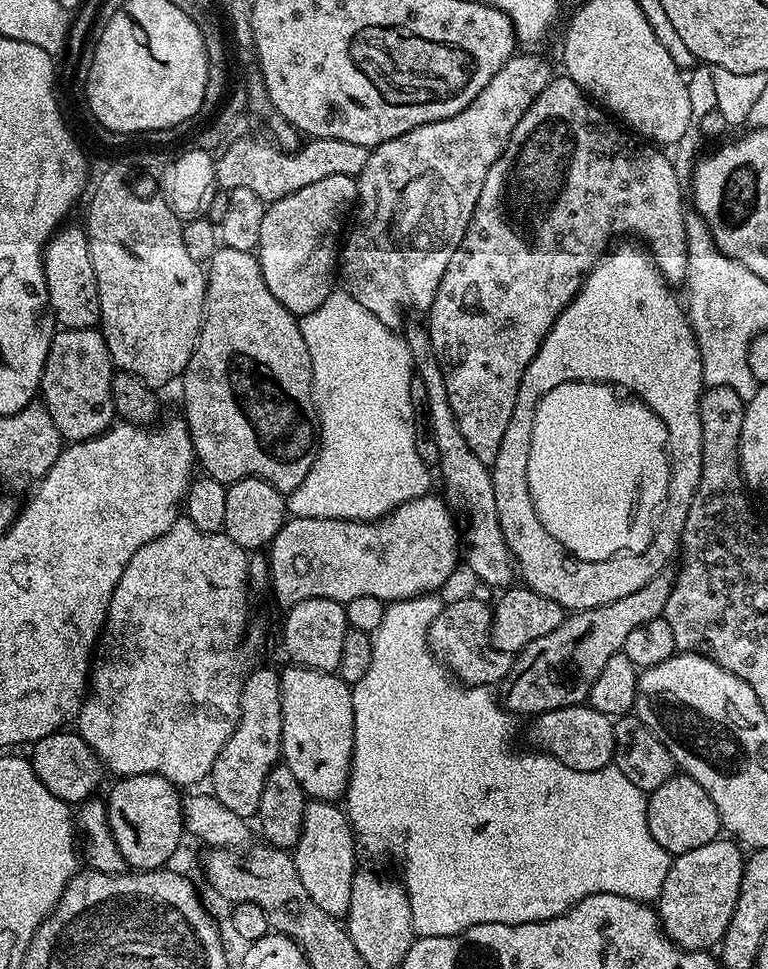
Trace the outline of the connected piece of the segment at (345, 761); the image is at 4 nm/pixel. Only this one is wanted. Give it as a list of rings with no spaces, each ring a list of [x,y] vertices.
[[[288,666],[280,672],[282,694],[282,762],[294,773],[304,795],[312,800],[339,801],[348,790],[348,775],[352,769],[354,750],[354,706],[352,690],[336,672],[319,672],[313,668]]]

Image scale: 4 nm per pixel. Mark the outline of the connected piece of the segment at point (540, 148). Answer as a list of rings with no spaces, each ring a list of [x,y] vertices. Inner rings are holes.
[[[553,78],[540,91],[535,102],[528,107],[526,114],[518,122],[518,126],[514,126],[512,136],[504,147],[504,153],[490,166],[486,178],[482,182],[482,194],[478,194],[478,202],[472,211],[470,226],[438,286],[432,307],[426,313],[426,319],[428,319],[426,327],[430,334],[430,342],[434,346],[438,362],[442,366],[442,378],[446,378],[446,394],[450,398],[450,410],[454,410],[454,418],[458,422],[458,430],[462,430],[462,438],[466,438],[466,446],[470,446],[470,450],[474,450],[474,455],[484,464],[495,465],[498,450],[502,450],[502,438],[506,434],[506,426],[510,426],[510,418],[514,414],[522,374],[530,366],[534,354],[538,354],[541,342],[562,314],[564,307],[576,299],[585,276],[591,272],[595,264],[600,263],[600,257],[609,251],[610,245],[613,243],[613,241],[611,242],[612,236],[635,238],[637,241],[644,240],[640,242],[669,285],[683,285],[687,281],[688,255],[686,254],[686,222],[684,221],[686,192],[685,189],[684,192],[680,189],[680,176],[676,173],[671,158],[664,152],[667,151],[625,131],[615,119],[605,115],[573,80]]]

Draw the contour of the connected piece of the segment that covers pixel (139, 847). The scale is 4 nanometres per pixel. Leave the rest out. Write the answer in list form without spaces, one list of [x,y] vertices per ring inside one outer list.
[[[158,774],[125,776],[106,795],[108,822],[122,850],[122,858],[132,870],[160,870],[176,852],[180,839],[186,836],[184,801],[177,785]]]

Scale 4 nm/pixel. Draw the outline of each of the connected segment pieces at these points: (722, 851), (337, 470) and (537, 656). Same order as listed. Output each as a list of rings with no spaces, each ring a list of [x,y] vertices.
[[[717,838],[706,842],[706,846],[698,846],[698,850],[686,850],[681,856],[672,856],[672,865],[666,874],[666,882],[662,882],[662,890],[658,901],[658,915],[664,932],[680,948],[687,952],[712,950],[719,945],[721,938],[730,926],[738,902],[738,892],[742,886],[742,876],[746,856],[741,845],[731,838]]]
[[[335,290],[313,313],[299,317],[302,338],[306,338],[306,346],[310,350],[312,363],[312,396],[316,399],[316,413],[320,416],[320,453],[316,455],[314,466],[310,466],[310,474],[302,478],[302,486],[287,493],[288,510],[292,516],[302,518],[326,518],[327,520],[363,520],[371,522],[381,519],[393,512],[399,504],[408,500],[417,500],[419,496],[429,495],[432,476],[429,465],[422,462],[416,449],[416,425],[414,423],[414,409],[410,398],[410,382],[414,375],[410,350],[407,339],[397,334],[393,329],[387,328],[362,302],[358,302],[346,290]]]
[[[657,571],[655,578],[642,586],[642,590],[634,590],[634,594],[626,594],[626,598],[618,598],[618,602],[606,606],[573,611],[558,630],[550,630],[546,638],[530,642],[530,646],[515,657],[506,681],[508,689],[502,700],[508,711],[517,717],[532,718],[541,712],[585,703],[610,658],[622,652],[630,630],[663,617],[673,583],[671,571]]]

